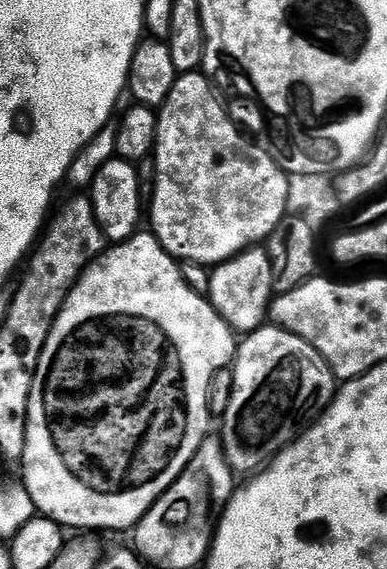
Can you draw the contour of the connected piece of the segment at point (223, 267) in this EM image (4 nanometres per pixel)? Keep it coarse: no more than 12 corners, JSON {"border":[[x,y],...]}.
{"border":[[253,247],[211,270],[210,298],[237,334],[269,320],[272,268]]}

